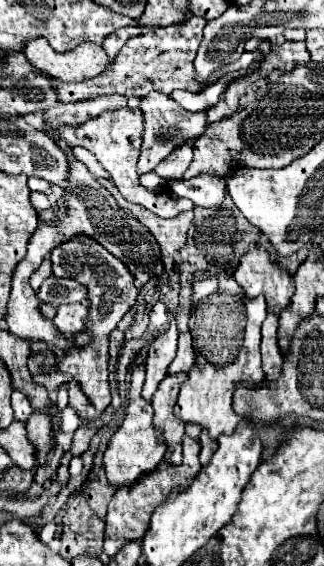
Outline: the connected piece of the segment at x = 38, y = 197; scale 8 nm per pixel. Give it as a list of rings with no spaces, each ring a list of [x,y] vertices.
[[[32,192],[30,200],[33,207],[38,213],[45,209],[48,209],[51,206],[47,195],[44,195],[44,193],[41,192]]]

